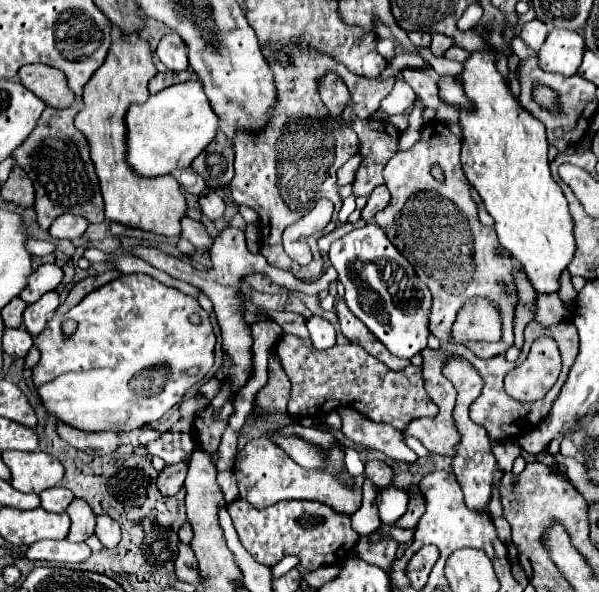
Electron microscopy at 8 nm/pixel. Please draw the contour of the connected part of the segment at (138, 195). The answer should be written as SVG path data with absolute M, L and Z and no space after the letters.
M122 36L110 46L110 52L86 84L82 102L84 108L76 116L76 128L86 136L90 144L90 158L94 160L96 176L100 180L100 192L104 198L104 216L112 222L124 224L128 228L138 228L144 232L160 234L166 238L180 238L180 222L186 216L186 198L180 192L174 176L160 178L140 178L124 162L126 154L126 126L124 114L132 102L148 100L148 82L158 74L154 66L154 54L146 40Z

